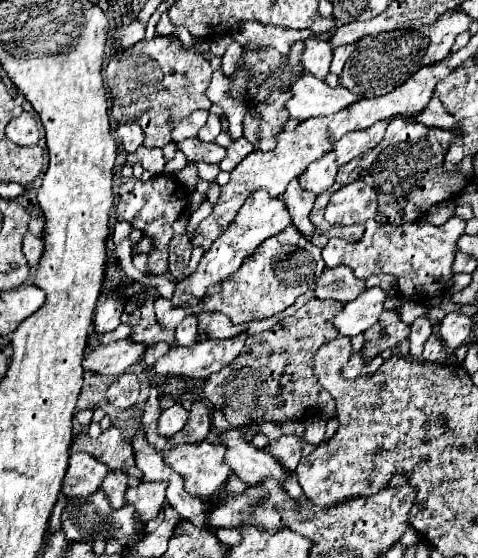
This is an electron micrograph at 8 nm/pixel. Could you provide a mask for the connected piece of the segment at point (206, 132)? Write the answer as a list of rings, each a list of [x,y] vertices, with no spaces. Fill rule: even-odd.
[[[210,114],[210,116],[208,116],[208,122],[206,122],[204,128],[200,130],[198,138],[202,138],[204,142],[214,142],[220,132],[222,132],[222,128],[220,128],[220,118],[218,118],[216,114]]]

